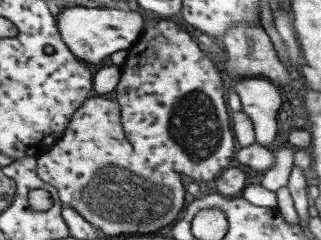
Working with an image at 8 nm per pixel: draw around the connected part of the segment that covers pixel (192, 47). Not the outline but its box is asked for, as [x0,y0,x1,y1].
[116,19,234,180]

